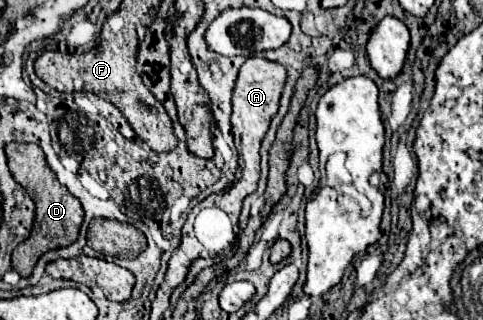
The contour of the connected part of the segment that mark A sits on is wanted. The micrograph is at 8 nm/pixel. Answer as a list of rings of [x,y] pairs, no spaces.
[[[249,57],[241,71],[239,71],[239,77],[237,77],[237,83],[235,83],[235,89],[233,89],[233,97],[231,97],[231,103],[233,103],[233,113],[231,113],[231,127],[233,127],[233,137],[235,137],[235,147],[237,147],[237,153],[239,153],[239,165],[241,165],[241,179],[235,181],[229,189],[221,191],[221,195],[211,195],[207,197],[205,201],[201,201],[197,207],[195,207],[195,215],[199,209],[205,209],[209,207],[209,203],[221,207],[225,213],[229,213],[229,219],[233,225],[237,225],[237,219],[239,219],[239,211],[241,211],[241,203],[243,199],[253,193],[257,189],[257,181],[259,181],[259,147],[261,147],[261,139],[269,127],[269,121],[271,117],[277,113],[277,107],[279,107],[279,97],[281,97],[281,91],[283,91],[283,85],[285,85],[285,79],[287,79],[287,73],[285,73],[285,67],[275,63],[275,61],[269,61],[269,59],[259,59],[259,57]]]

